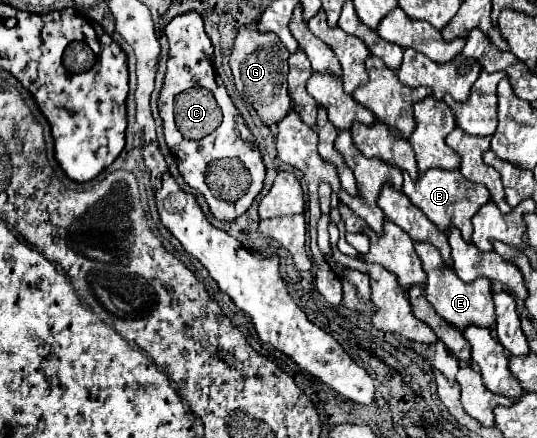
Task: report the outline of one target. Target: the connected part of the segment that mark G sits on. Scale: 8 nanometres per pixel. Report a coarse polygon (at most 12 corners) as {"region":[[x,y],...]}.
{"region":[[240,27],[230,69],[264,125],[290,113],[288,57],[274,33]]}

